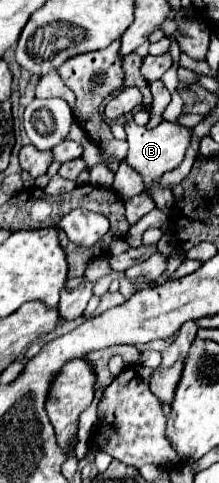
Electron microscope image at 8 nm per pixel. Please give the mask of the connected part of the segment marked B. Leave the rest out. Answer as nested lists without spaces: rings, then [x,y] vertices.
[[[128,121],[124,127],[126,127],[126,135],[128,135],[126,141],[130,143],[130,149],[128,149],[128,155],[126,155],[128,165],[134,167],[142,175],[144,185],[150,191],[156,207],[169,216],[174,204],[174,197],[170,189],[161,189],[159,187],[158,180],[162,173],[176,169],[184,161],[184,155],[190,149],[190,143],[192,143],[192,131],[194,129],[178,125],[178,123],[170,123],[170,121],[162,121],[152,131],[148,131],[146,127],[138,127],[134,121]]]

